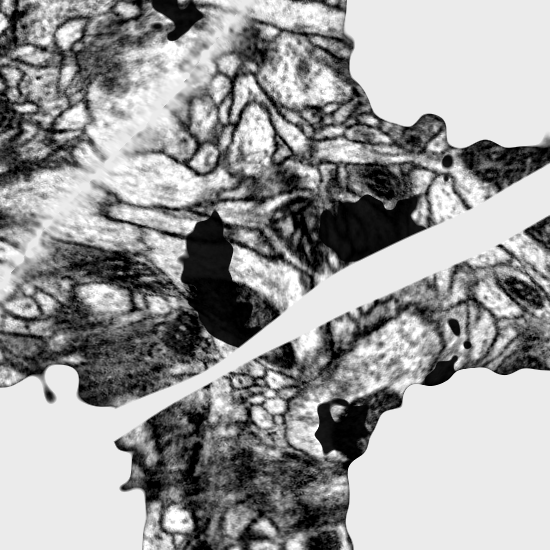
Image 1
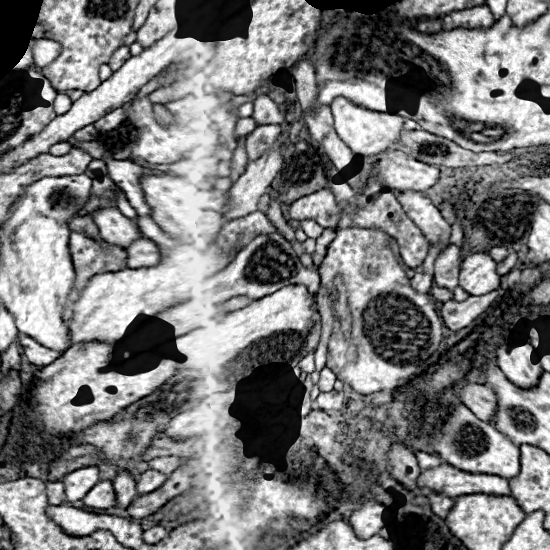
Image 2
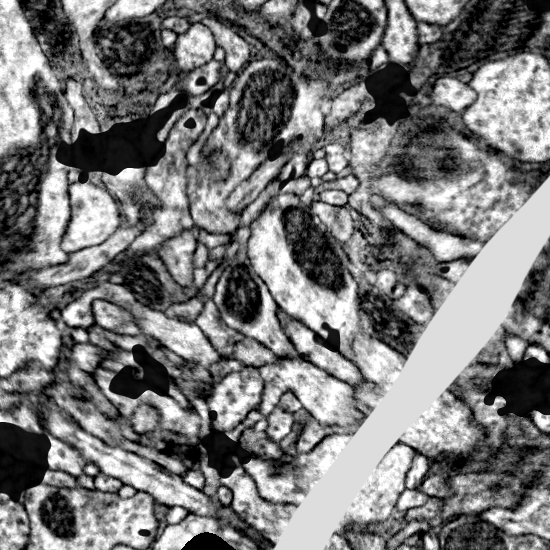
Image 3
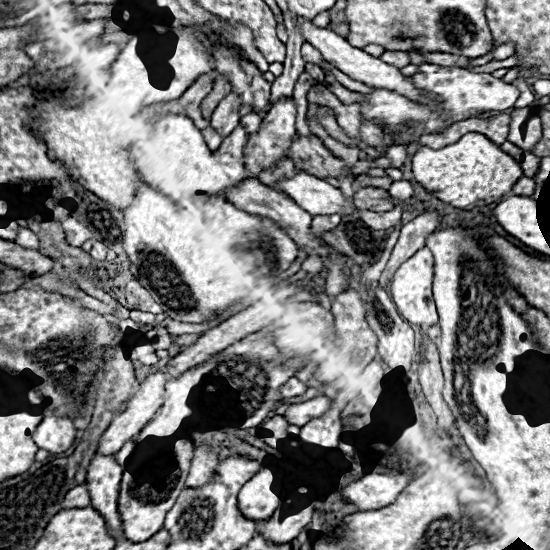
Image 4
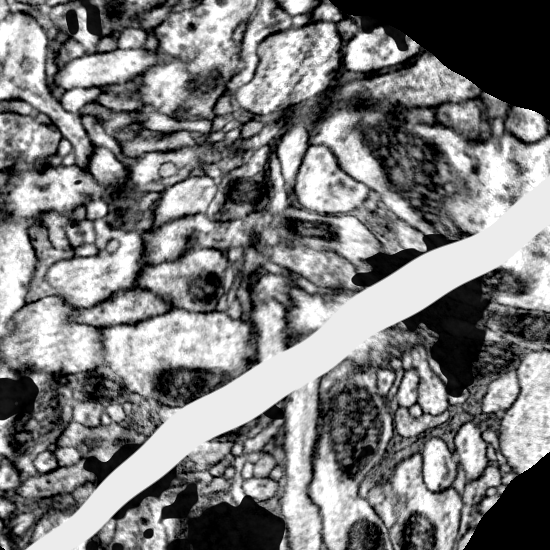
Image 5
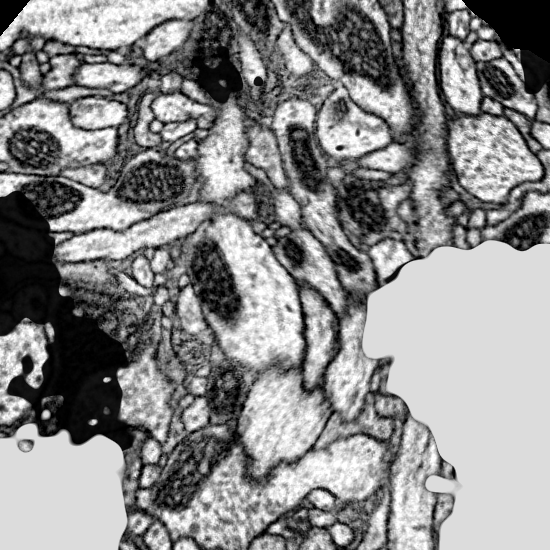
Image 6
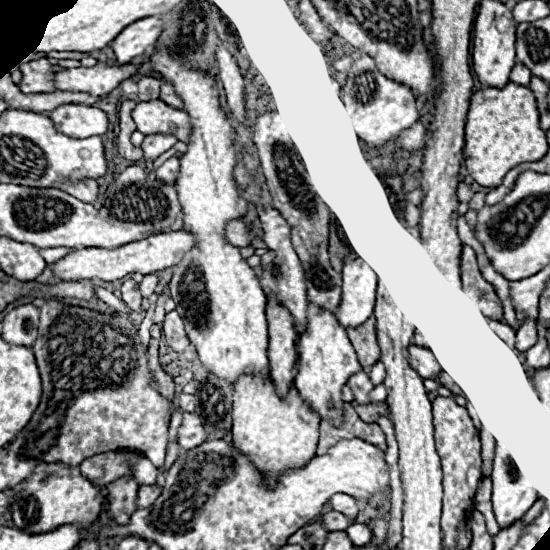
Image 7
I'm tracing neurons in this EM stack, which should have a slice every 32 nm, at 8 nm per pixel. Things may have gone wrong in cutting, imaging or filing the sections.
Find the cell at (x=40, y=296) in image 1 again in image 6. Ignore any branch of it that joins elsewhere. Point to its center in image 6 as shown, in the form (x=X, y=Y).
(x=152, y=452)

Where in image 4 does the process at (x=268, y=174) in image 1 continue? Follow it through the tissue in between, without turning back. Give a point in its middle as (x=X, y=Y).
(x=264, y=147)

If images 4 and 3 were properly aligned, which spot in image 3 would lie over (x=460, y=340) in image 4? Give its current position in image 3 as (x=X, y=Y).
(x=44, y=164)

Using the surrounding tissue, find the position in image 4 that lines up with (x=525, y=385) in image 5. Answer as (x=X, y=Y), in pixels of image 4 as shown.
(x=396, y=504)

